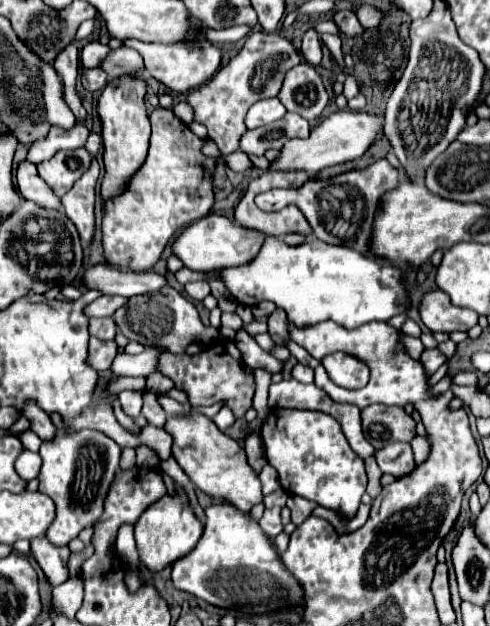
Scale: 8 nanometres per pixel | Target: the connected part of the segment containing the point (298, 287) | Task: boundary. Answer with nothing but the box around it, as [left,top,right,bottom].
[216,235,408,329]

